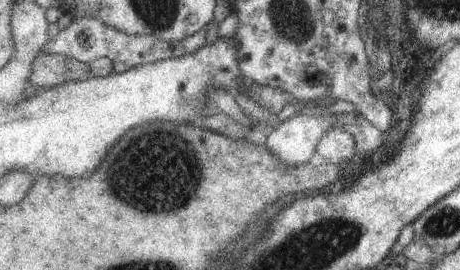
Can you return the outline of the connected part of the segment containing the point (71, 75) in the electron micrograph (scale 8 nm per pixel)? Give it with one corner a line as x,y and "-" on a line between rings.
43,53
34,61
31,84
41,90
72,81
106,78
112,75
115,61
100,58
90,63
60,53

